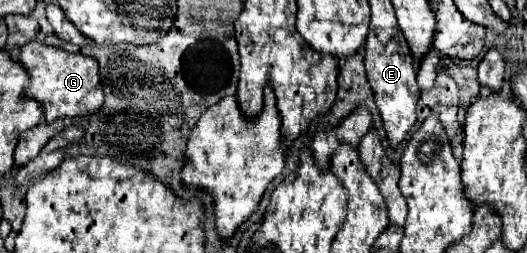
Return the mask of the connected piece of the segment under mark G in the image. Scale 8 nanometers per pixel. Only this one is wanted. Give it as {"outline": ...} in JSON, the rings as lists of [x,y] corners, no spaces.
{"outline":[[[30,40],[28,44],[22,46],[18,60],[26,66],[32,78],[26,96],[42,104],[46,122],[54,122],[56,118],[74,118],[100,110],[104,102],[104,92],[102,92],[102,80],[100,80],[96,58],[84,54],[70,54],[62,48],[54,48],[38,40]]]}

